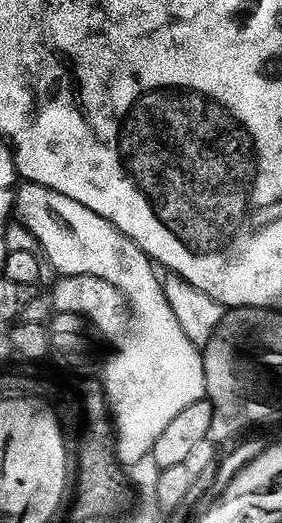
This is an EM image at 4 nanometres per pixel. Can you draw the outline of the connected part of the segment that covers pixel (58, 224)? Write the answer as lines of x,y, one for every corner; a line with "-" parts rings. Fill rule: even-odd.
28,183
21,189
20,200
16,203
16,215
24,222
21,223
23,230
36,239
47,266
49,263
56,270
57,276
93,275
102,277
102,281
110,281
110,285
114,285
114,289
118,289
122,293
134,324
119,340
119,342
121,341
120,351
114,352
109,357
108,364
104,367
104,375
102,374
102,382
114,428
117,460
124,465
141,460
143,456
151,452
158,433
162,433
162,429
166,429
168,422
180,410
186,409
186,405
190,405
190,401
205,398
204,357
201,348
192,343
190,337
186,337
186,333
182,333
182,325
178,321
178,317
174,317
174,309
170,309
170,301
166,301
161,276
159,274
156,276
157,268
149,259
148,254
142,249
138,249
138,245
134,241
130,241
130,237
122,234
109,219
98,217
98,213
94,213
90,209
86,209
86,205
74,201
74,197
66,197
62,193
52,191
37,183

